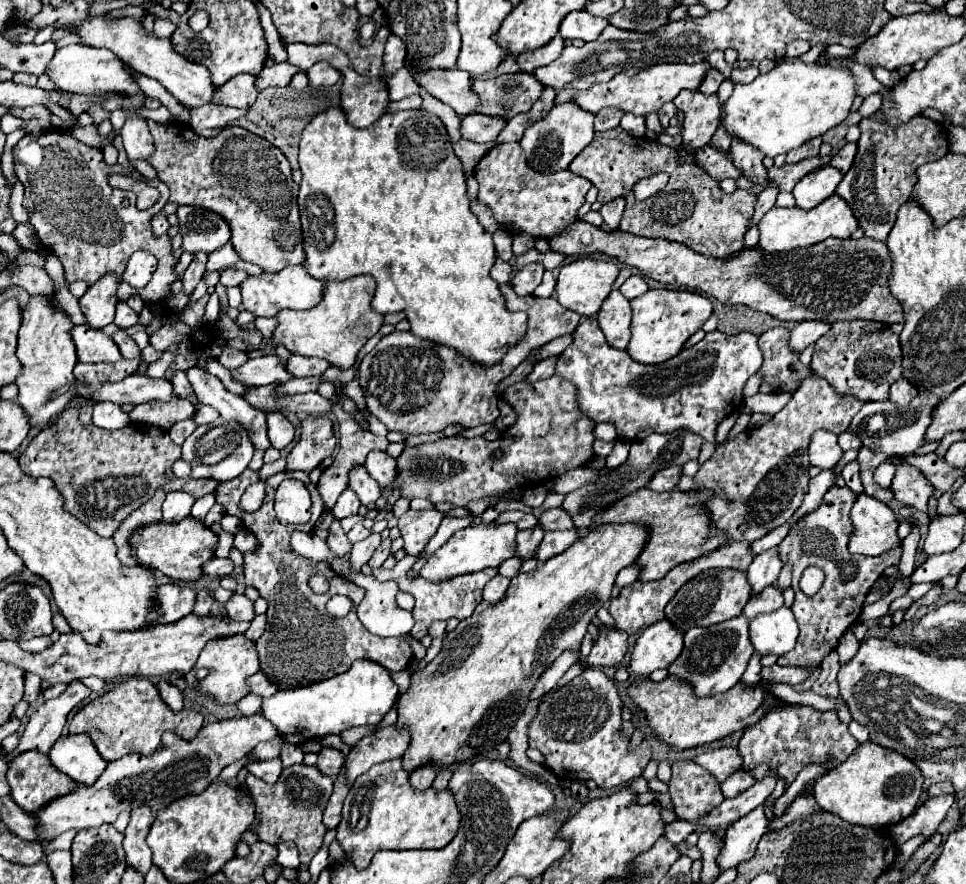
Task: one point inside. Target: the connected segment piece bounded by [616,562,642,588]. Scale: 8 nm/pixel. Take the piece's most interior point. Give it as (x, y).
(628, 575)

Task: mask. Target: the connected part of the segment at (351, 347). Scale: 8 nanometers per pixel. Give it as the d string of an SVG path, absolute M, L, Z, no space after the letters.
M356 276L356 278L342 280L342 282L322 282L322 284L324 284L324 298L316 308L312 308L312 310L282 310L276 316L278 328L274 330L274 338L276 338L276 342L284 344L292 354L324 358L324 360L332 362L332 366L336 366L340 370L348 370L356 362L356 356L362 350L362 346L384 324L384 314L376 314L370 306L370 302L374 298L374 290L376 290L376 280L372 276Z

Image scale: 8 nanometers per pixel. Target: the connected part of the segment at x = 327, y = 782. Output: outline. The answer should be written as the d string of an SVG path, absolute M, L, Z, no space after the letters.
M296 764L290 768L284 768L280 780L276 784L266 784L264 780L248 774L244 780L246 788L250 790L254 802L256 802L256 824L252 824L252 832L258 836L258 840L268 844L278 844L284 840L292 840L300 850L302 864L310 864L312 856L320 850L326 826L322 824L324 808L332 794L334 780L320 774L316 766Z

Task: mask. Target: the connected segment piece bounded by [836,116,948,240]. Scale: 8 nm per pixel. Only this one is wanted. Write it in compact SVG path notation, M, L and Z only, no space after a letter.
M920 116L898 128L886 126L876 118L862 118L860 130L858 154L844 180L838 184L836 194L848 202L856 214L858 226L864 230L864 236L886 240L896 222L898 208L914 190L918 166L940 160L948 152L948 136L942 124Z

